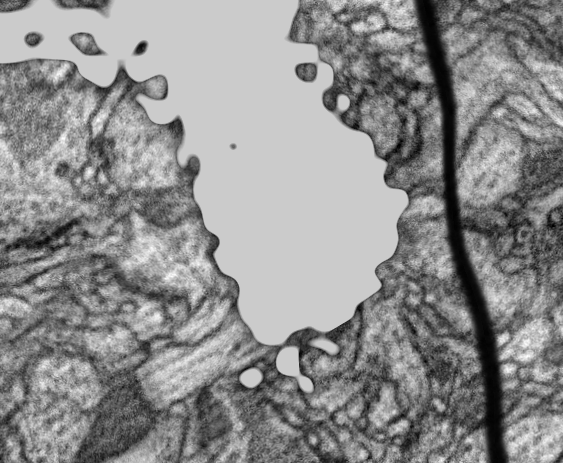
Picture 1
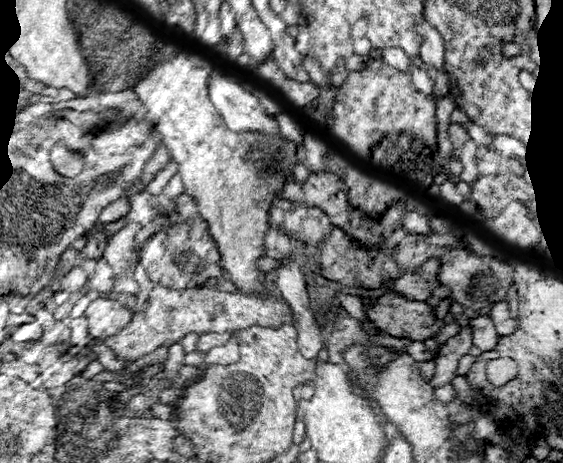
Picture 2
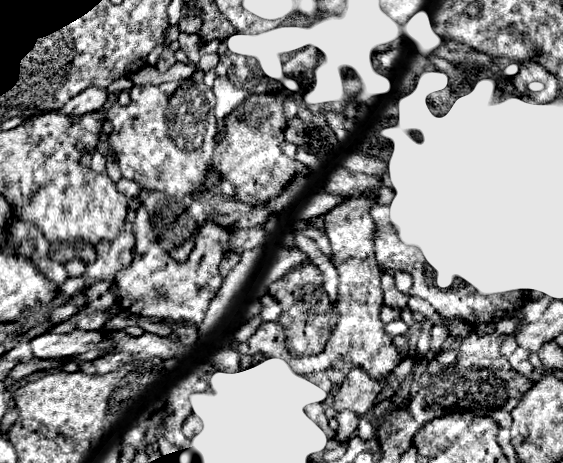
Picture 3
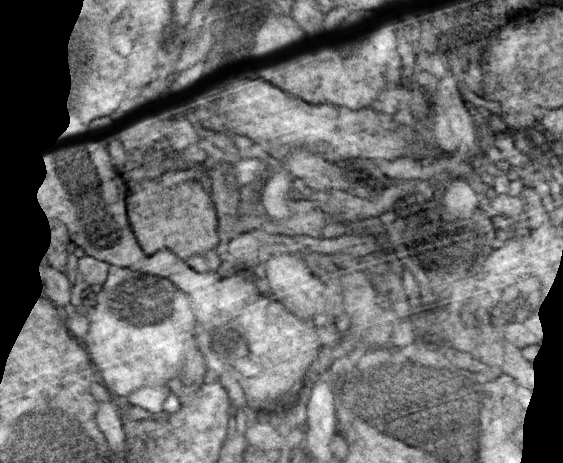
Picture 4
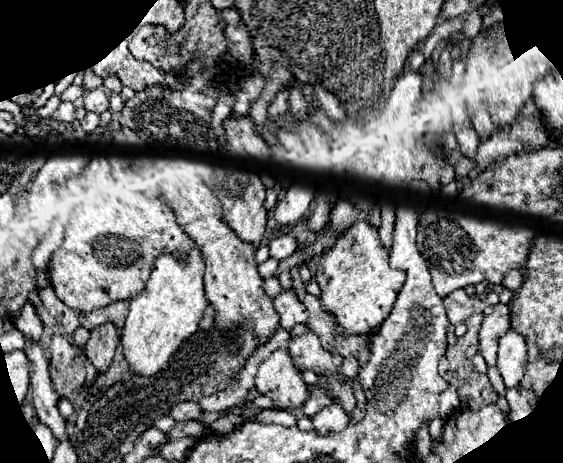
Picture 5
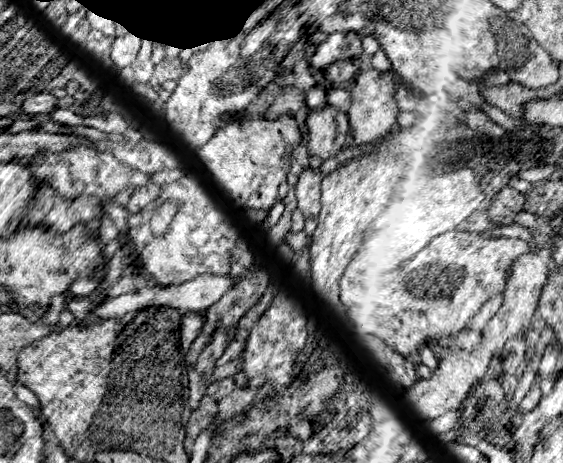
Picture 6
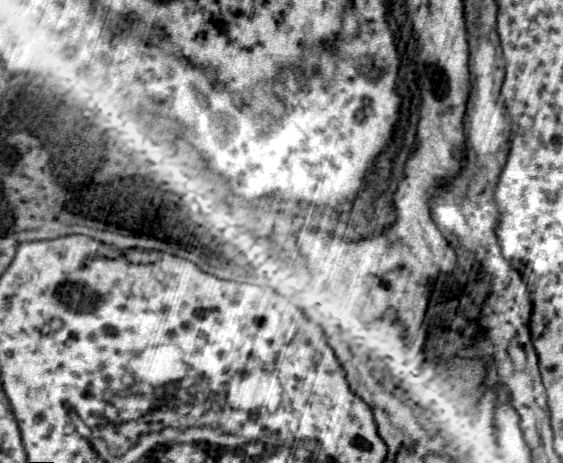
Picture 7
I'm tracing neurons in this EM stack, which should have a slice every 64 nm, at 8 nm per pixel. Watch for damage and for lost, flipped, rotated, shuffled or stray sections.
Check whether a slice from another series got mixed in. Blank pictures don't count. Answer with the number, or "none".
7

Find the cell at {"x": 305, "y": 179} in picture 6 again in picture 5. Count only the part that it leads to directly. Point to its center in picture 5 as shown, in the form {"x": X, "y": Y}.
{"x": 292, "y": 313}

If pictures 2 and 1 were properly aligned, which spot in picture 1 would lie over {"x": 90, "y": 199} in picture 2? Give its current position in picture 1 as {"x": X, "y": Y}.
{"x": 271, "y": 433}

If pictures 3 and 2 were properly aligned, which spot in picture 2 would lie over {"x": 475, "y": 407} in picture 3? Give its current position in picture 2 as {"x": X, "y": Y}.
{"x": 64, "y": 439}

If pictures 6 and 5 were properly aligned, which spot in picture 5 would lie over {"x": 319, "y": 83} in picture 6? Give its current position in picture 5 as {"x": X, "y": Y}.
{"x": 331, "y": 383}

